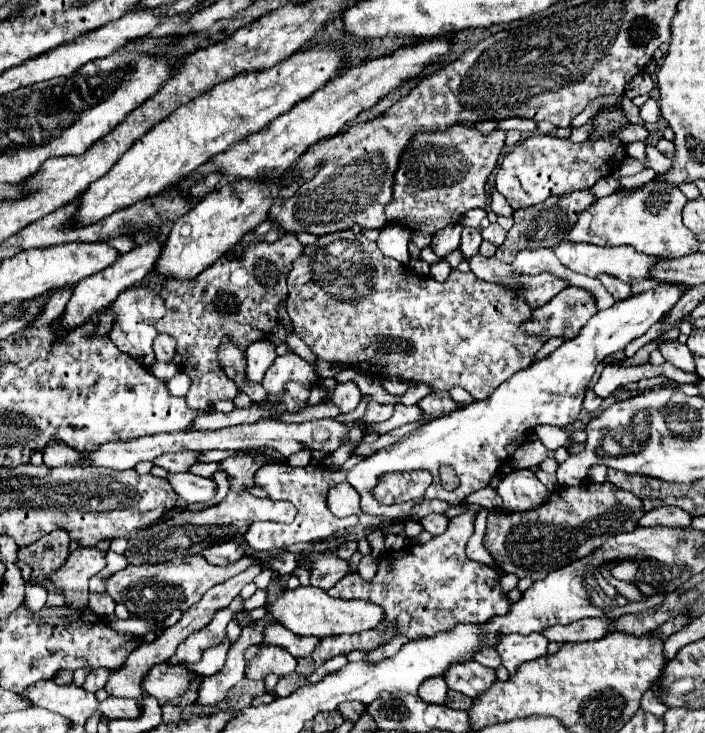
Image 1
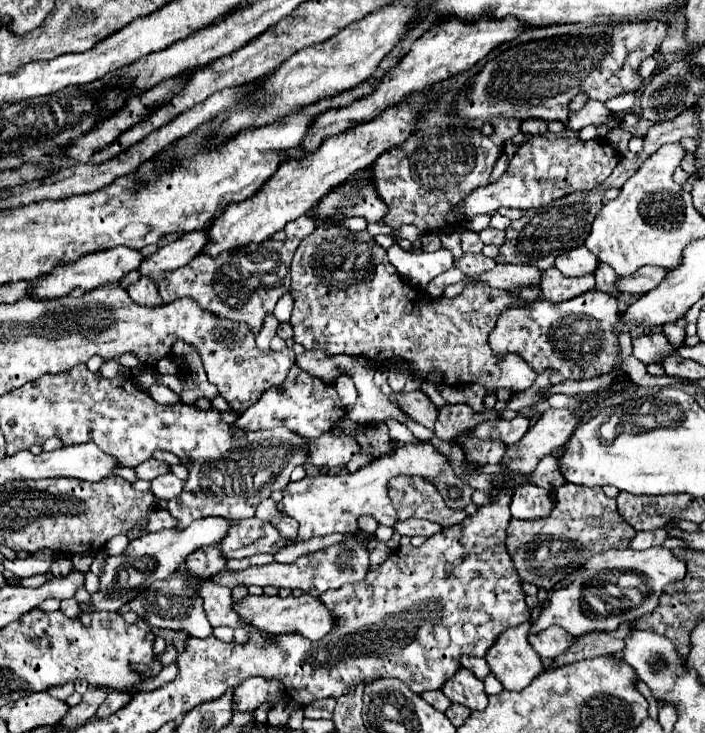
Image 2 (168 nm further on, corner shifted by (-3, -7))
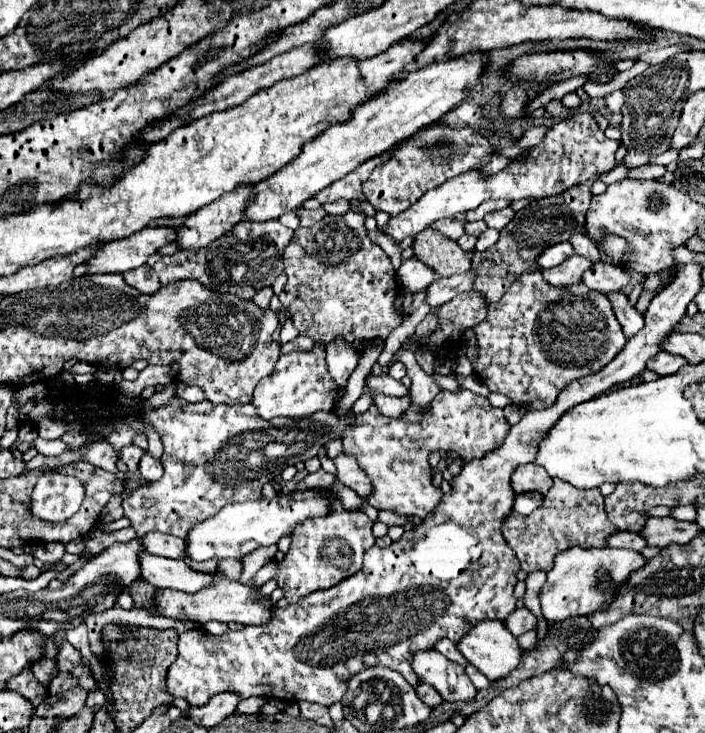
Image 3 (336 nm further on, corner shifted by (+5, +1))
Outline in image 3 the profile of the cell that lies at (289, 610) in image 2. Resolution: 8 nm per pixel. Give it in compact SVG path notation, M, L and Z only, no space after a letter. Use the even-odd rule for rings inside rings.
M226 579L212 581L208 587L200 589L198 593L184 593L184 591L172 591L172 589L158 589L152 597L152 605L156 611L164 617L176 619L176 621L222 621L222 623L242 623L242 625L262 625L270 619L274 607L264 607L256 601L256 595L252 595L252 589L242 583L228 583Z

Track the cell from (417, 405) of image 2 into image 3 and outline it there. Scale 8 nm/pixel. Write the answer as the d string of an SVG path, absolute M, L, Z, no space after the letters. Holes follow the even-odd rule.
M370 373L366 377L366 385L364 387L372 389L372 391L378 391L378 393L384 393L384 395L396 395L396 397L408 395L408 389L400 381L392 379L388 373L382 373L378 377L374 373Z

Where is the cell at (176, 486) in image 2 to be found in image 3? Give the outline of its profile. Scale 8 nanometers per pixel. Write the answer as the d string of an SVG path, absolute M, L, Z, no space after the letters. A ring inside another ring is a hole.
M146 451L144 457L140 459L140 469L138 471L146 481L156 481L156 479L160 479L164 469L162 469L162 463L158 459L154 459L152 455L148 455L148 451Z

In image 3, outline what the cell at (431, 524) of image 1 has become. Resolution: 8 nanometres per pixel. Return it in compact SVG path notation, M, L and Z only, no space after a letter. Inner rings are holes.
M378 511L378 521L386 523L386 525L390 527L390 525L404 525L406 521L412 521L414 525L418 525L422 519L406 517L406 515L396 515L396 513L392 513L392 511Z

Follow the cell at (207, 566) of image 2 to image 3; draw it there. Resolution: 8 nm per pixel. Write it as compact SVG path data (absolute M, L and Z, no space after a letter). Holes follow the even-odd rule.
M152 531L140 537L140 545L144 547L144 551L152 555L160 555L168 559L180 559L180 557L184 559L184 541L172 535L164 535L160 531Z

